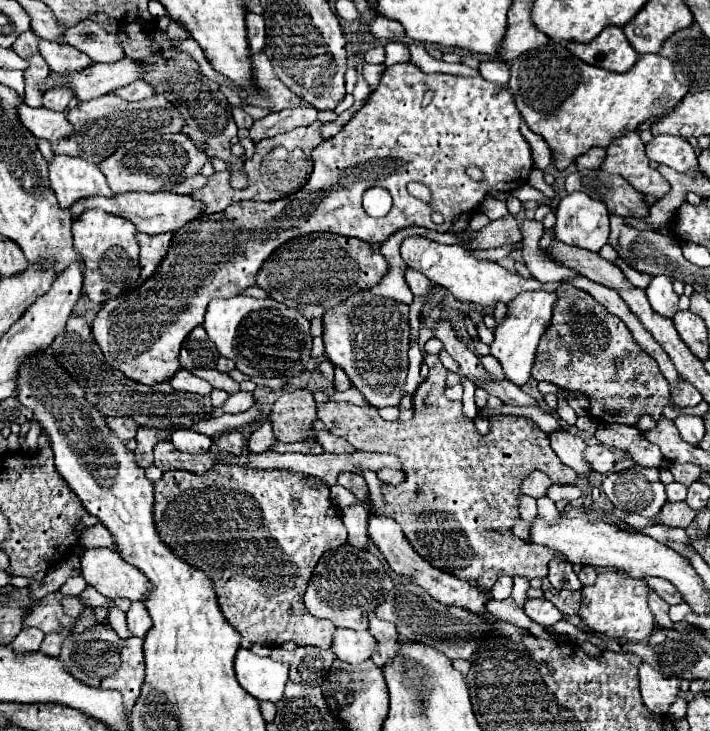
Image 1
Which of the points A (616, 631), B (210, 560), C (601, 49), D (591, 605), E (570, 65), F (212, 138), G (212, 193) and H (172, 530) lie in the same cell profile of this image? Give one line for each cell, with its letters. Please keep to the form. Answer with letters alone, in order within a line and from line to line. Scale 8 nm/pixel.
A D
B H
C
E
F
G

